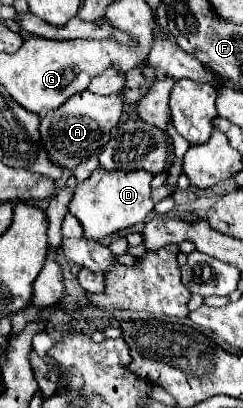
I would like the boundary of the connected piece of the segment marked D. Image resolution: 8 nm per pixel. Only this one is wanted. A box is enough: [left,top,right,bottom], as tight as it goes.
[69,169,153,241]

